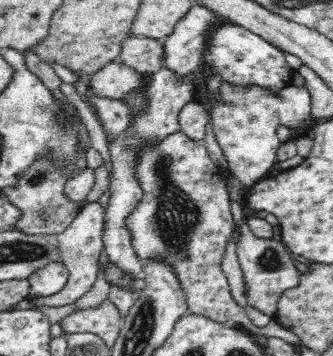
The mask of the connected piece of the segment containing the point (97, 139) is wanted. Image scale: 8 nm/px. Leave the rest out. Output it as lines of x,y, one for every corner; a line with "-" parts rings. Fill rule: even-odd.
62,83
62,91
64,94
66,94
66,96
68,96
68,98
70,98
70,102
76,106
76,109
78,109
78,114
80,114
80,117
84,120
84,123
88,126
88,131
90,132
90,147
94,147
99,151
102,159
106,162
111,173
110,153
107,147
108,139
102,130
102,126
90,112
85,103
81,100
76,89
72,85

